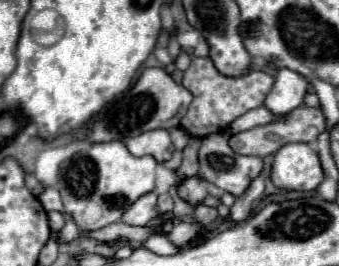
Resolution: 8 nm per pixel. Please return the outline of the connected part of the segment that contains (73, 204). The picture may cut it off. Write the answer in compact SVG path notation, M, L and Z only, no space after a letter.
M121 141L95 143L61 163L57 185L65 211L73 215L83 231L97 231L115 223L133 201L155 189L155 169L157 161L153 157L135 157Z

